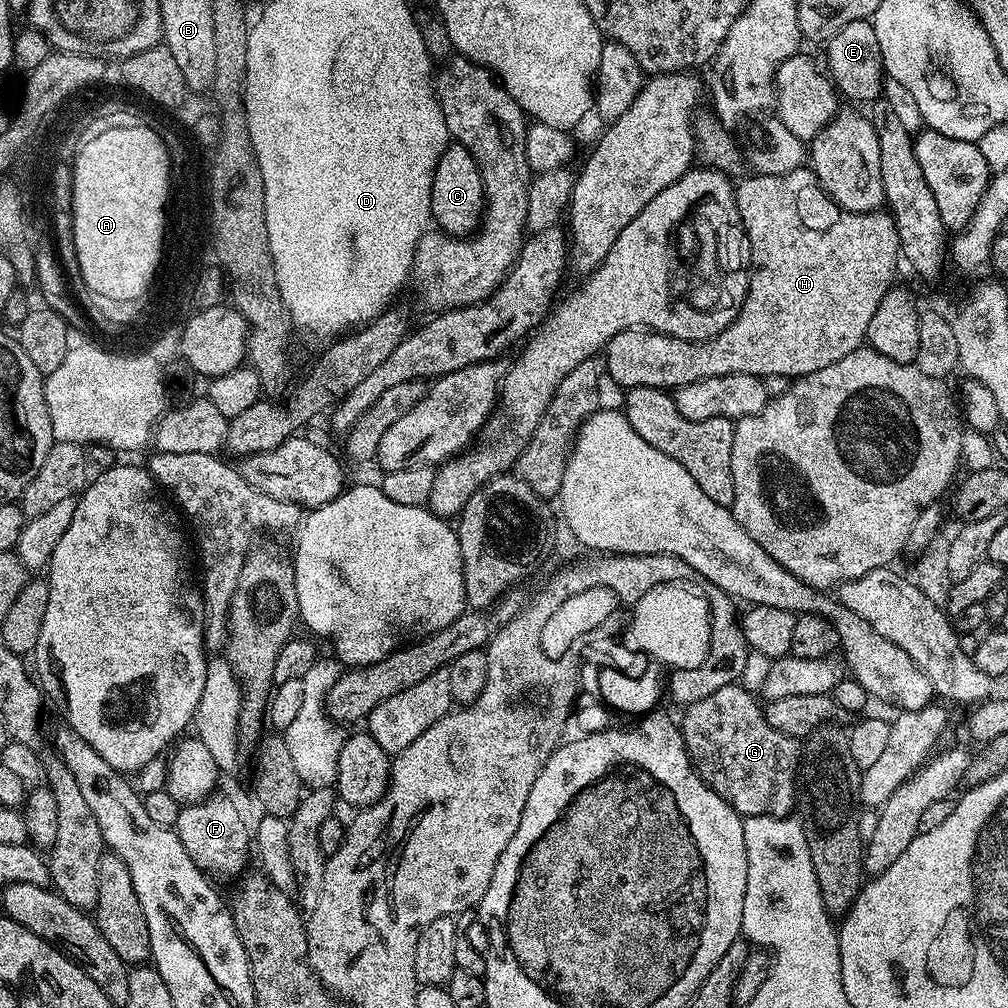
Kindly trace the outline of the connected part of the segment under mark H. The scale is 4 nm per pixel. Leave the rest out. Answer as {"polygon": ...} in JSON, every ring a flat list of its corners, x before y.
{"polygon":[[808,166,795,168,790,174,782,174,781,176,752,174,749,180,744,180,741,184,737,183,735,189,738,210,750,242,753,267,750,273,748,297,744,300,744,305,738,314,738,318,734,318,734,322,729,328,724,329,722,332,717,332,715,336,705,339,703,342,679,340,673,336,664,336,660,332,647,330,633,330,614,334,614,338,610,338,606,349,606,374,610,378,614,378,614,382,618,382,626,390,637,388,638,386,675,390,686,386,690,382,698,382,702,378,714,378,715,376,725,376,726,374,750,374,761,378,769,378,768,376,799,378,814,374,826,366,834,366,834,362,846,358,846,354,850,354,855,348,859,348,865,343,868,327,870,326,870,318,874,318,874,310,878,310,882,298,886,295,888,289,893,287,895,280,892,279,896,276,896,260,899,261,901,259,898,230,891,215,884,210,874,212,843,211,828,197,828,193,821,188,819,180,816,179,815,172]]}

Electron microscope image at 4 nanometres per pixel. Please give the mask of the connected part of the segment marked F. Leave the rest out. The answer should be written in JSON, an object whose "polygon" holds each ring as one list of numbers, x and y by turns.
{"polygon":[[220,795,183,805,174,831,182,846,186,846,186,854,194,858,204,873,236,874,250,862,250,824,244,821,239,806,230,797]]}

